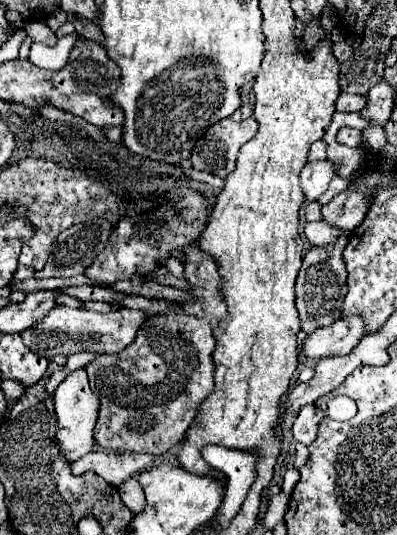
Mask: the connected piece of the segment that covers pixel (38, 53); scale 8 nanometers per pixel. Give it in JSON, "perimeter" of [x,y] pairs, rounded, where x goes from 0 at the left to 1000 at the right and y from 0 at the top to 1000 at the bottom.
{"perimeter":[[[186,60],[166,69],[146,73],[141,88],[116,88],[116,84],[81,84],[76,92],[76,114],[101,125],[101,129],[126,129],[126,133],[151,133],[171,118],[171,103],[181,95],[191,73],[204,69]]]}

